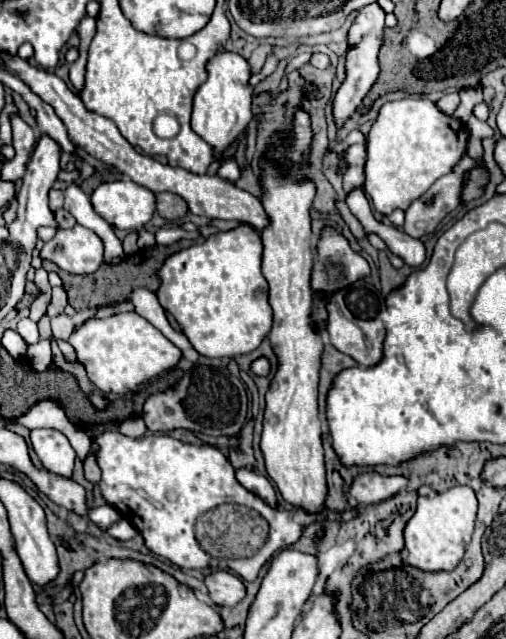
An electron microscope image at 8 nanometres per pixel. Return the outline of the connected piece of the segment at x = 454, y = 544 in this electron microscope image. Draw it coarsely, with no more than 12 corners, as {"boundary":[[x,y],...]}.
{"boundary":[[476,495],[418,497],[402,563],[454,571],[470,543]]}

